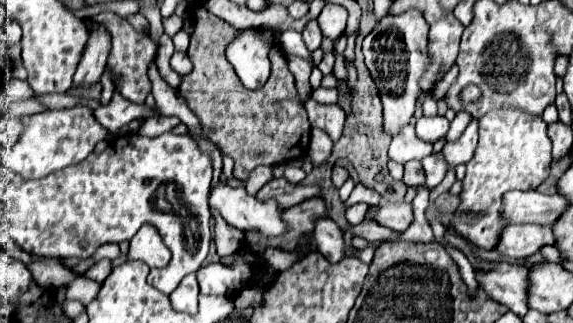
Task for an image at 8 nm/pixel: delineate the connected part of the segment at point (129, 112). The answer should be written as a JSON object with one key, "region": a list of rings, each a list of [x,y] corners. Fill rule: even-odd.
{"region":[[[115,89],[113,99],[105,107],[97,107],[93,111],[93,117],[105,127],[109,133],[119,131],[123,125],[135,121],[135,119],[149,118],[159,114],[156,106],[147,107],[147,105],[133,105],[127,99],[121,99],[121,94]]]}

